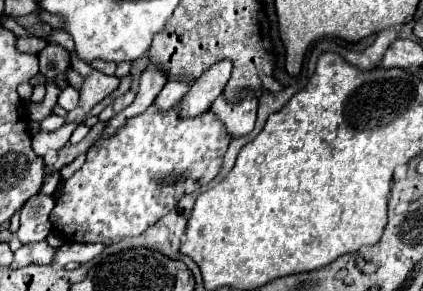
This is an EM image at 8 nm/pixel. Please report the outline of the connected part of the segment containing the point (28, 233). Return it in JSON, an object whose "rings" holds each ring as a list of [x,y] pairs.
{"rings":[[[42,193],[30,197],[22,207],[20,229],[16,231],[18,239],[22,243],[44,241],[52,231],[52,223],[48,219],[52,209],[54,209],[54,197],[48,197]]]}

